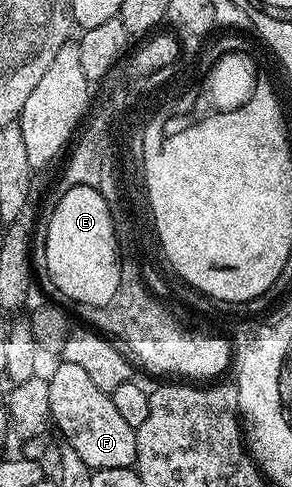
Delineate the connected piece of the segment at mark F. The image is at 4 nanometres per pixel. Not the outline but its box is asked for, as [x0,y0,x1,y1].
[48,361,136,470]

